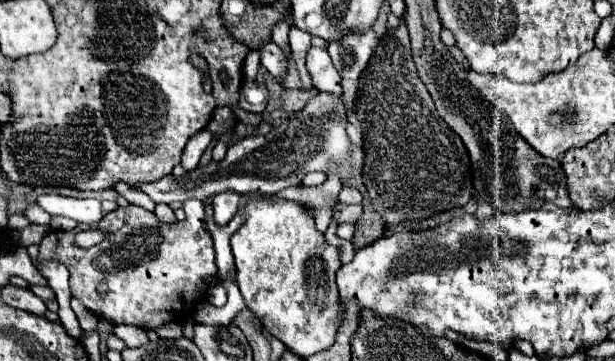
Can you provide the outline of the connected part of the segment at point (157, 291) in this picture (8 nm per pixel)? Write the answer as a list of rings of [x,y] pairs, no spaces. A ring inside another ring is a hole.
[[[188,199],[184,201],[184,211],[188,215],[188,221],[178,221],[174,225],[164,225],[158,221],[158,217],[152,211],[146,211],[144,207],[138,205],[128,205],[128,207],[116,207],[114,211],[106,213],[102,217],[102,221],[94,223],[94,225],[78,225],[72,231],[50,231],[42,241],[40,241],[40,261],[62,261],[68,271],[70,271],[70,289],[72,295],[76,299],[80,299],[94,315],[108,319],[116,325],[120,323],[128,323],[128,325],[138,325],[138,327],[152,327],[158,329],[164,323],[170,321],[180,321],[184,323],[190,315],[190,311],[194,311],[196,307],[196,295],[200,295],[202,289],[202,281],[204,277],[210,277],[216,273],[214,267],[214,247],[212,247],[212,237],[210,233],[204,229],[206,223],[206,215],[204,215],[204,201],[200,199]],[[84,229],[106,229],[108,235],[102,243],[90,247],[90,249],[80,249],[74,241],[74,237],[84,231]],[[116,229],[132,229],[134,233],[126,235],[126,241],[118,241],[116,237],[112,237],[116,233]],[[140,235],[140,241],[130,241],[130,237]],[[104,281],[108,285],[106,295],[98,295],[96,285]]]

